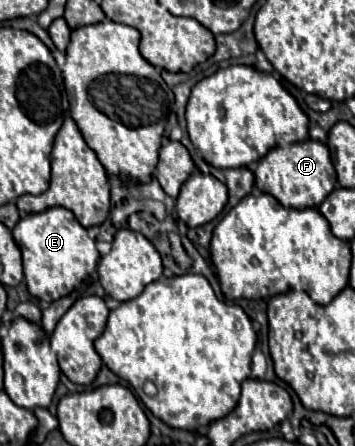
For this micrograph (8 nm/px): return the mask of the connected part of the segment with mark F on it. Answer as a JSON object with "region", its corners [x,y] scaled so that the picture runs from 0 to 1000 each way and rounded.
{"region":[[[893,314],[820,323],[803,332],[769,332],[724,368],[718,417],[735,430],[775,439],[803,466],[893,466],[949,417],[949,395],[927,350],[927,332]]]}

